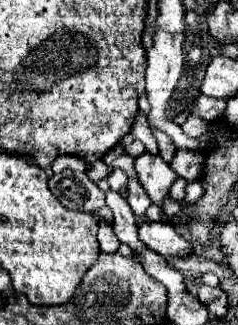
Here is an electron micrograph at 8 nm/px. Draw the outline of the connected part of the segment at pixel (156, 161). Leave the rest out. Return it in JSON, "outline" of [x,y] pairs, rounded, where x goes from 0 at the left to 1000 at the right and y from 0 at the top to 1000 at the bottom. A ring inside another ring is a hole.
{"outline":[[[601,471],[567,483],[567,526],[592,569],[618,582],[618,600],[651,631],[685,625],[685,606],[710,594],[710,575],[744,551],[744,532],[693,502],[676,477]]]}

